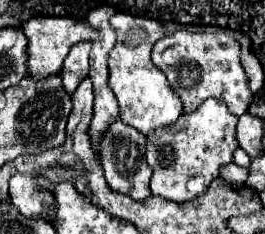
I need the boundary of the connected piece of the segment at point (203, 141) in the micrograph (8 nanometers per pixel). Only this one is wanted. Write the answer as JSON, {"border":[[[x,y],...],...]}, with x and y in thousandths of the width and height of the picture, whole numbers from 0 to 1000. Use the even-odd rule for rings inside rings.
{"border":[[[789,419],[736,479],[683,487],[660,530],[562,564],[547,667],[577,718],[570,821],[653,863],[706,863],[774,829],[789,786],[826,761],[834,709],[879,692],[879,650],[902,632],[887,538],[894,504],[857,479],[857,453]]]}

